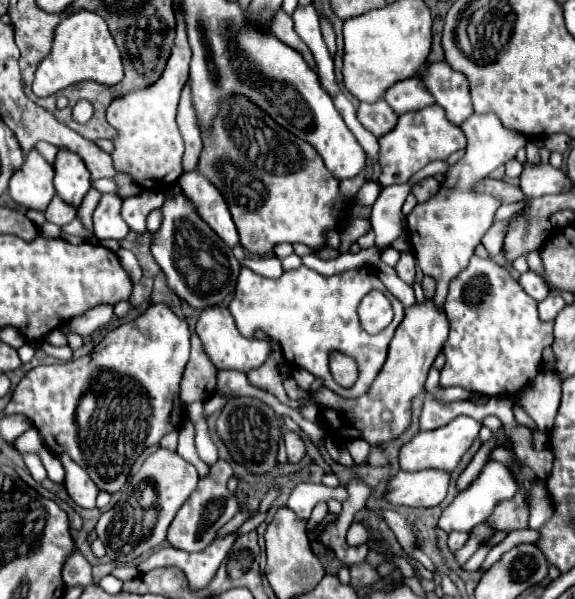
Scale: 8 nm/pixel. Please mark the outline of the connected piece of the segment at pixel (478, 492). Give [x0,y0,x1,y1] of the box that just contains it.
[438,462,518,534]

